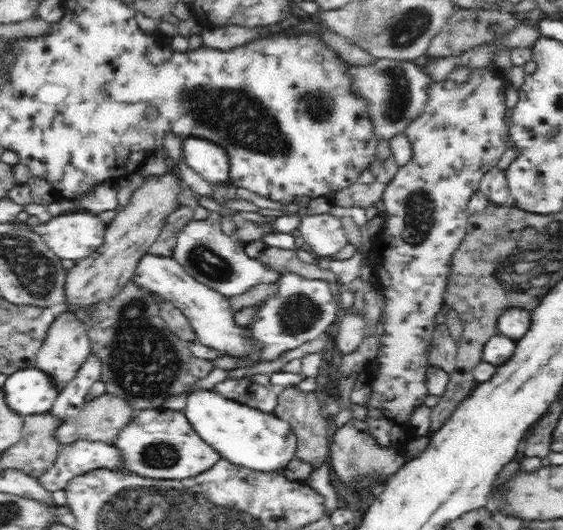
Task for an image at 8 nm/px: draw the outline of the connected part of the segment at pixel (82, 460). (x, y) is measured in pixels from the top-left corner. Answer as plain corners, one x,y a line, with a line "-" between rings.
79,439
72,444
61,445
54,464
48,470
44,470
36,481
44,490
56,492
64,490
72,478
90,470
108,468
126,473
120,464
122,461
114,446

